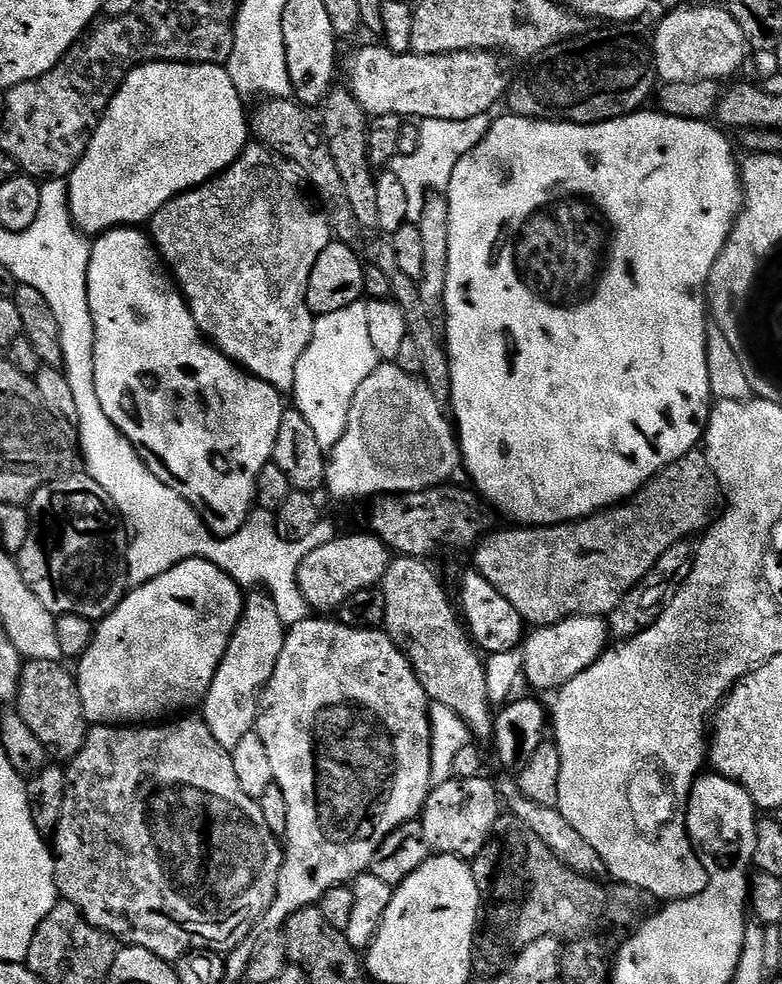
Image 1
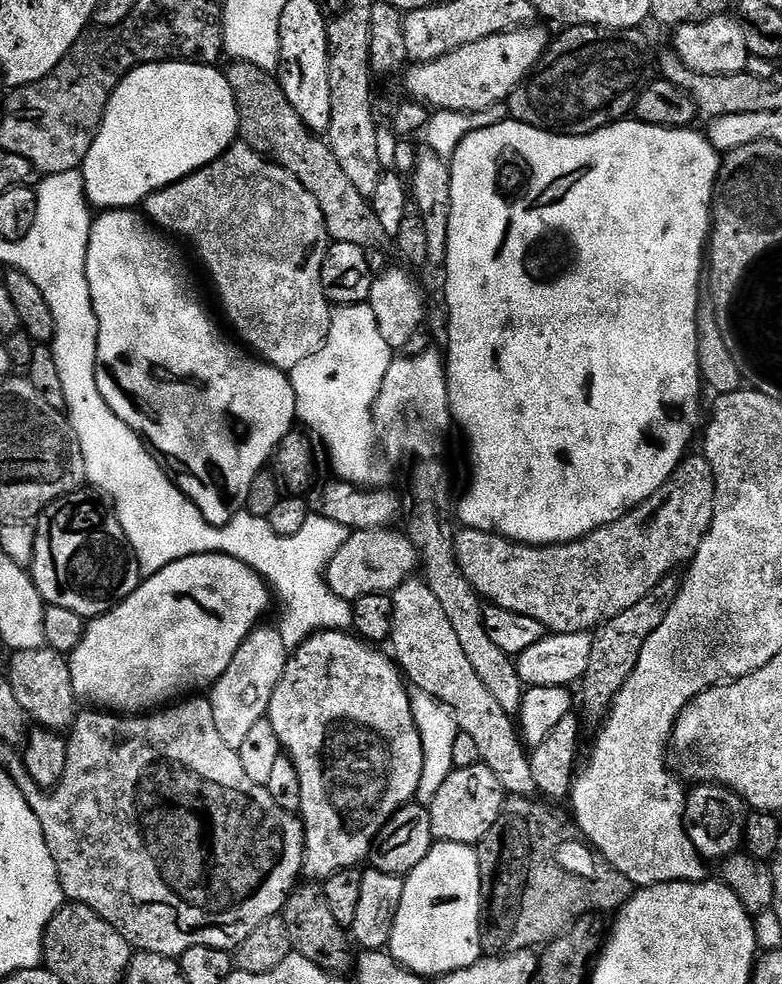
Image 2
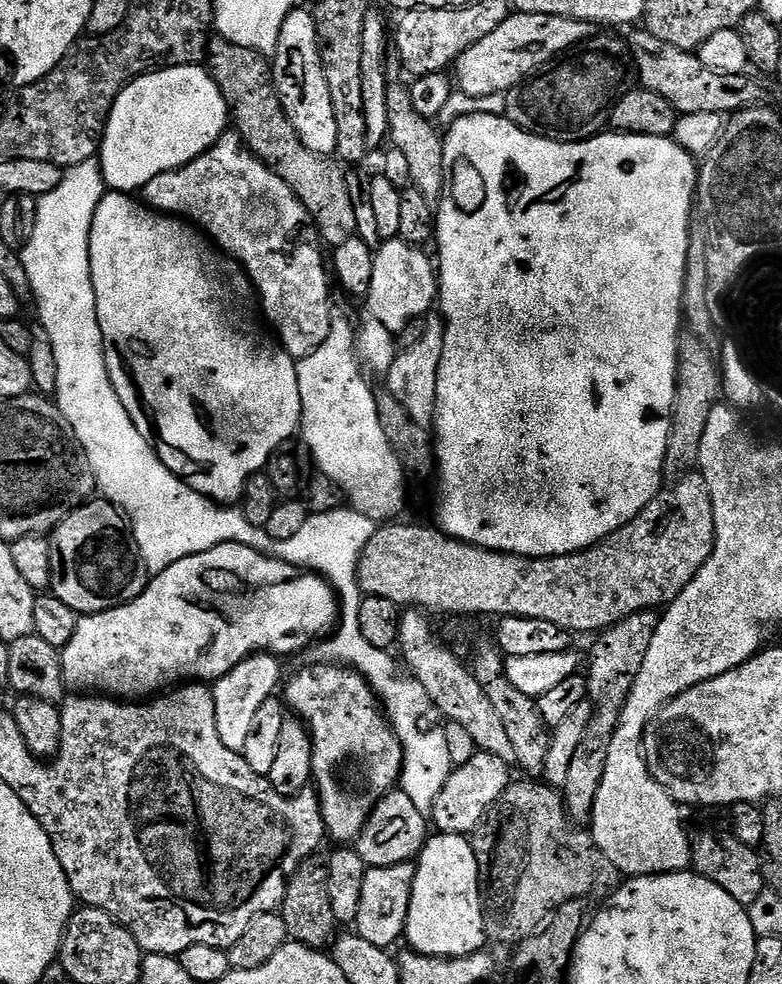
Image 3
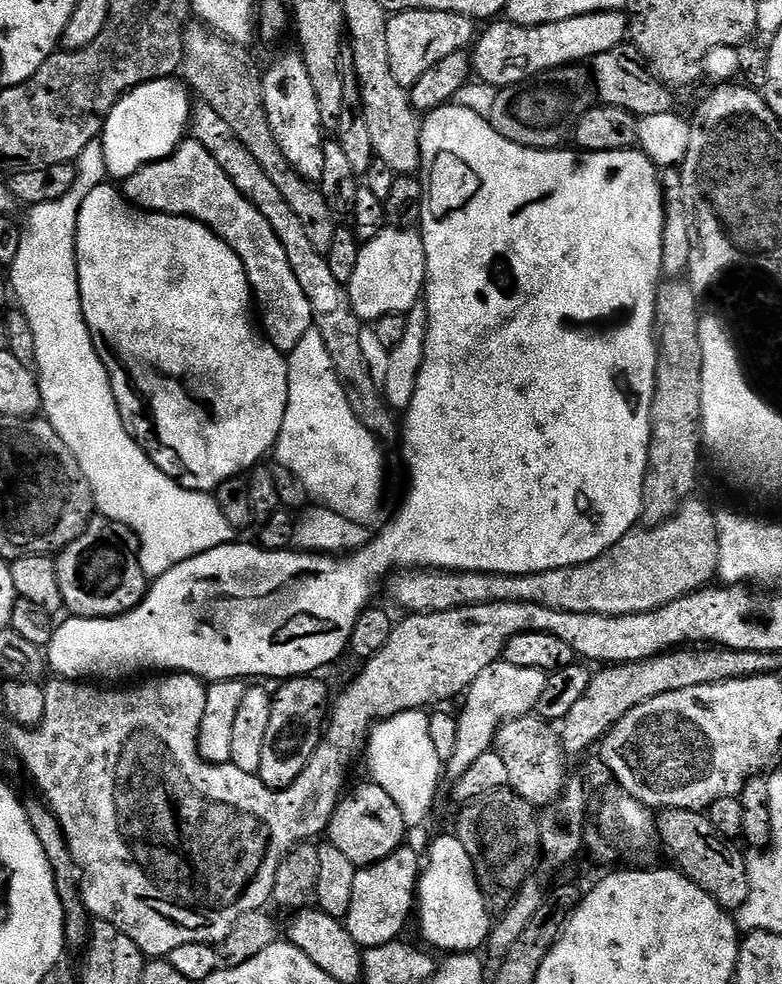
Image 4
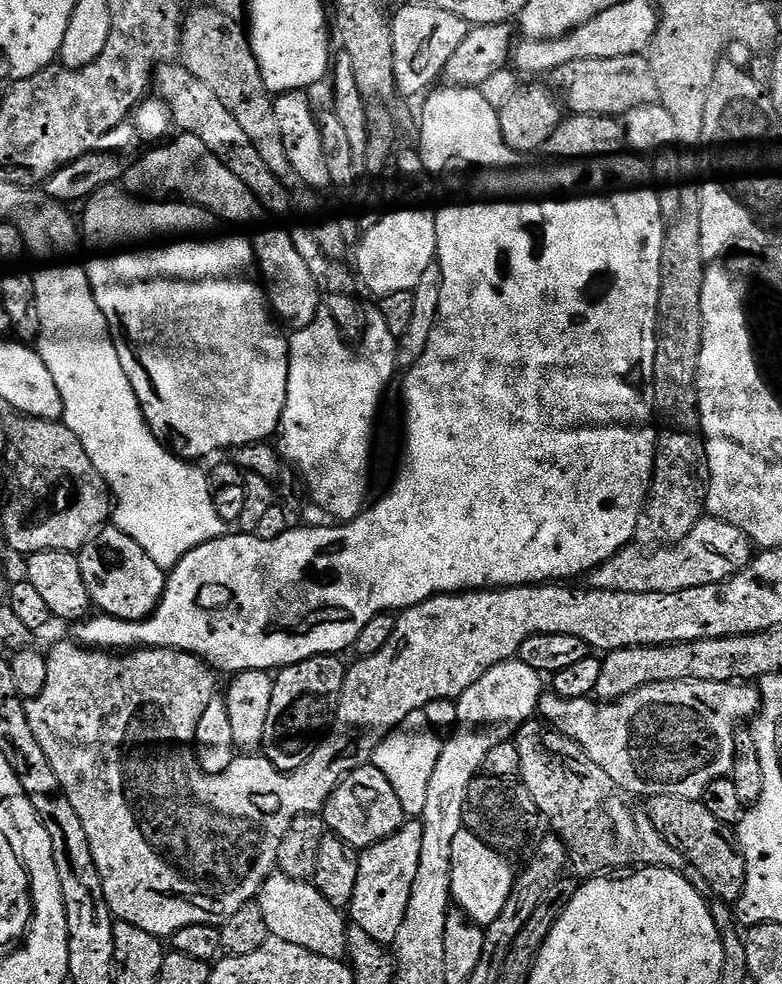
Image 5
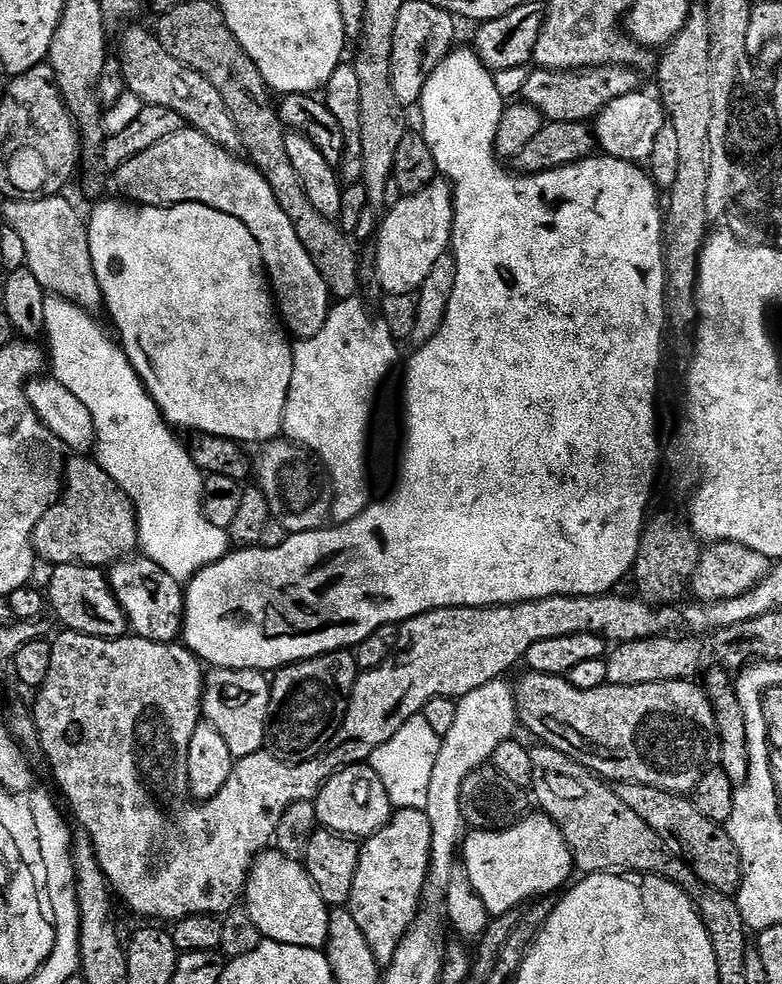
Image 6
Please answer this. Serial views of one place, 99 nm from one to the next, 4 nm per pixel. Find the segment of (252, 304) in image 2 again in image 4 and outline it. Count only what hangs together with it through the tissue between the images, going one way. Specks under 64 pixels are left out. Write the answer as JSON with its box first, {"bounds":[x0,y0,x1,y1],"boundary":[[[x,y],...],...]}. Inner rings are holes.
{"bounds":[122,139,316,354],"boundary":[[[185,139],[174,154],[153,164],[142,166],[122,181],[122,191],[133,204],[149,212],[170,212],[174,216],[191,216],[195,220],[204,221],[225,238],[231,237],[232,223],[236,219],[244,220],[240,224],[243,240],[235,241],[234,247],[247,266],[248,280],[252,283],[253,291],[258,293],[259,303],[261,300],[268,310],[278,307],[280,288],[286,287],[289,280],[297,298],[300,299],[301,306],[304,307],[304,321],[301,322],[300,329],[290,333],[288,337],[274,336],[273,344],[280,352],[290,354],[305,334],[313,329],[316,319],[312,300],[306,296],[305,288],[297,280],[297,274],[285,246],[274,231],[267,233],[268,239],[260,240],[261,232],[264,230],[266,232],[271,227],[271,222],[262,210],[237,188],[235,181],[224,171],[223,164],[199,140]]]}

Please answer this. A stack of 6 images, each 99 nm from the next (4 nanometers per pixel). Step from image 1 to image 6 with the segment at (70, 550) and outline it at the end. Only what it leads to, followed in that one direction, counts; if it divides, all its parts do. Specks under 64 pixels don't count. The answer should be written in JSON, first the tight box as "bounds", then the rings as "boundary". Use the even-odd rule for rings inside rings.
{"bounds":[107,554,184,644],"boundary":[[[133,554],[113,565],[107,573],[108,584],[118,598],[135,635],[170,644],[181,639],[184,630],[184,594],[181,581],[170,578],[162,566],[143,554]]]}

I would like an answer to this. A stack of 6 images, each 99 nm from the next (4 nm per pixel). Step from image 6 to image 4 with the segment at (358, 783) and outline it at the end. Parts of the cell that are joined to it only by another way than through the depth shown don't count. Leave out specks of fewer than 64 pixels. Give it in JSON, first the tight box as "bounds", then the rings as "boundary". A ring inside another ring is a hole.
{"bounds":[326,783,410,866],"boundary":[[[367,783],[357,792],[349,791],[341,799],[326,833],[333,846],[342,850],[342,854],[346,854],[357,866],[376,864],[382,858],[397,852],[399,848],[405,847],[404,835],[410,832],[410,825],[396,799],[382,785]]]}

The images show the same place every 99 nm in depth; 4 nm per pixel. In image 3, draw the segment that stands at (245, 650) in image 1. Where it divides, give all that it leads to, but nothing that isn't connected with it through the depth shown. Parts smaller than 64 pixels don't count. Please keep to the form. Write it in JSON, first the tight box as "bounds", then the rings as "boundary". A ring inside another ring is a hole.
{"bounds":[212,654,281,753],"boundary":[[[271,654],[247,656],[238,666],[234,666],[234,670],[215,681],[212,697],[214,718],[218,722],[218,738],[222,738],[222,743],[230,750],[243,753],[246,738],[250,738],[250,726],[254,726],[254,714],[258,714],[258,706],[277,695],[281,687],[280,664],[281,661]]]}

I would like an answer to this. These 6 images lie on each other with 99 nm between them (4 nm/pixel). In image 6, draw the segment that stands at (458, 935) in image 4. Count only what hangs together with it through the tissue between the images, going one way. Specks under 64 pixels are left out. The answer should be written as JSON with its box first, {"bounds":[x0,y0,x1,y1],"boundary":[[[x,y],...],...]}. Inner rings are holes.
{"bounds":[462,815,573,917],"boundary":[[[525,815],[507,828],[472,830],[463,837],[462,867],[470,886],[474,886],[478,898],[482,898],[482,906],[486,906],[489,917],[517,911],[537,898],[551,897],[573,879],[572,851],[566,838],[562,838],[562,830],[558,830],[550,817],[532,815]]]}

